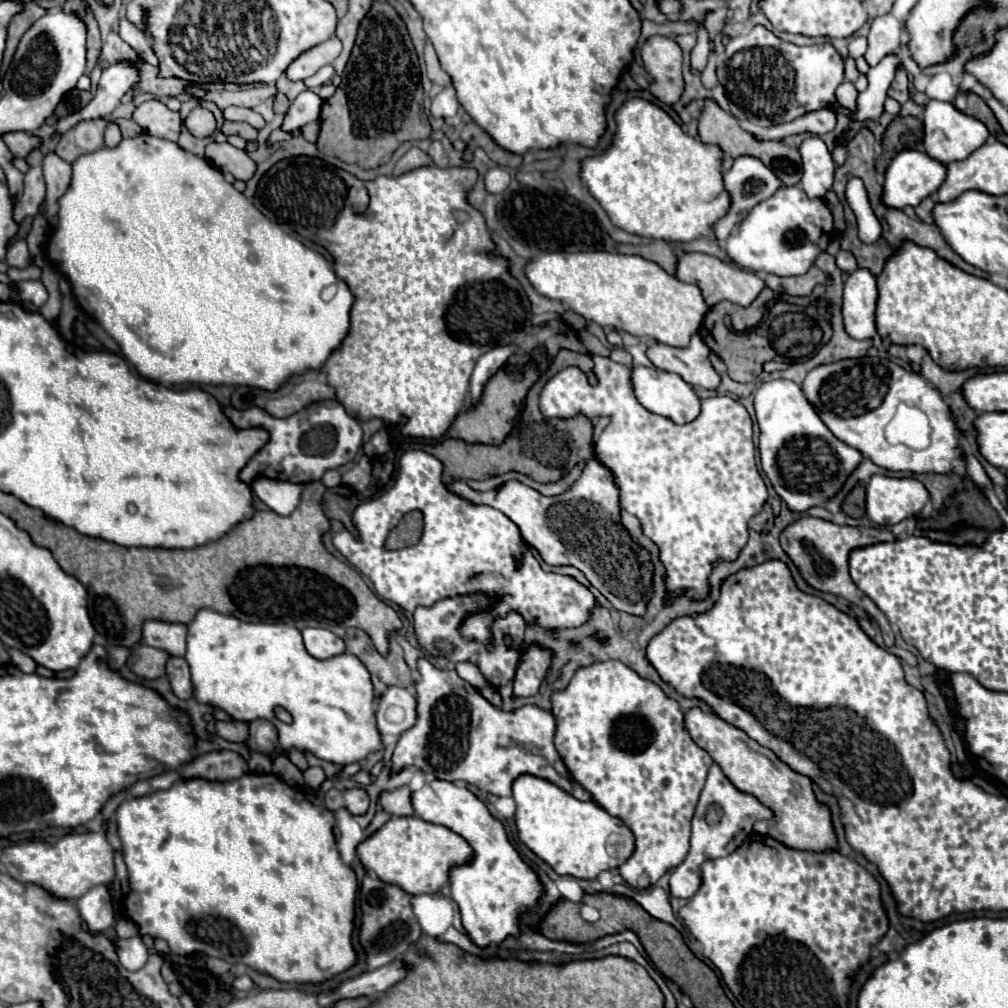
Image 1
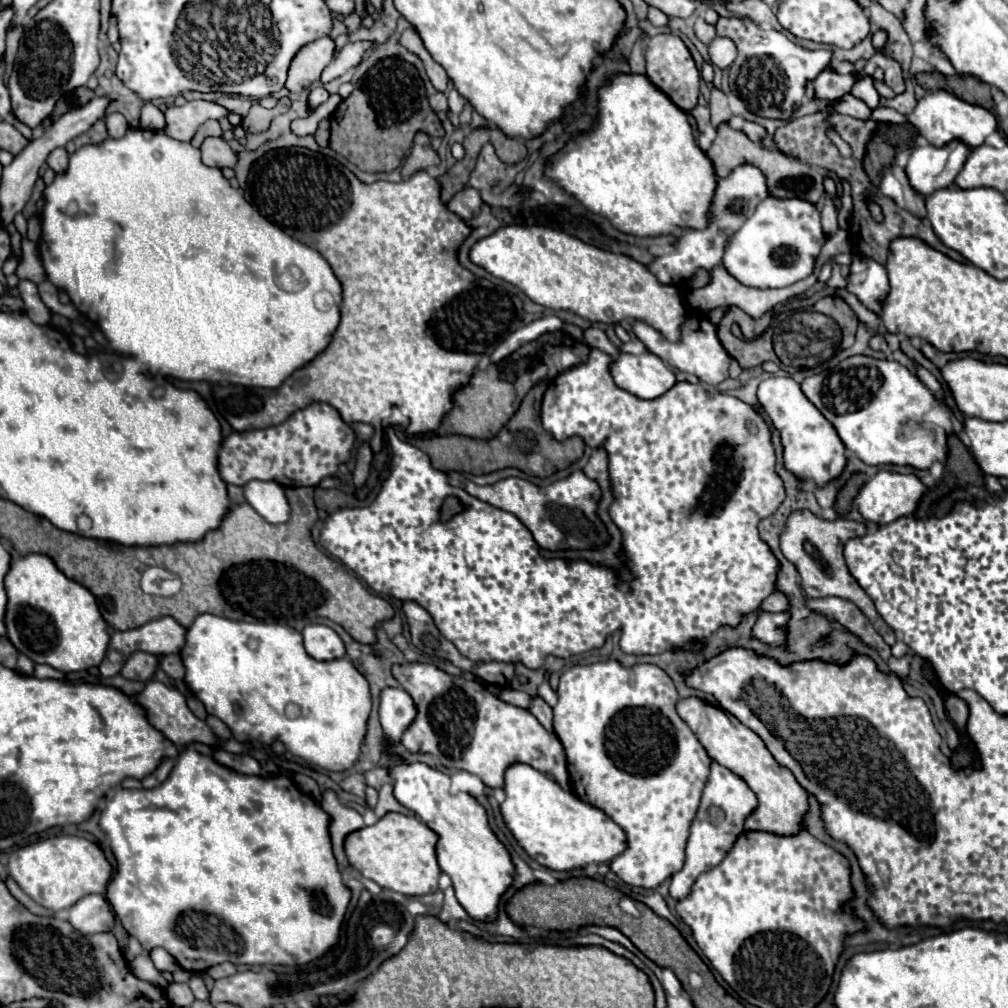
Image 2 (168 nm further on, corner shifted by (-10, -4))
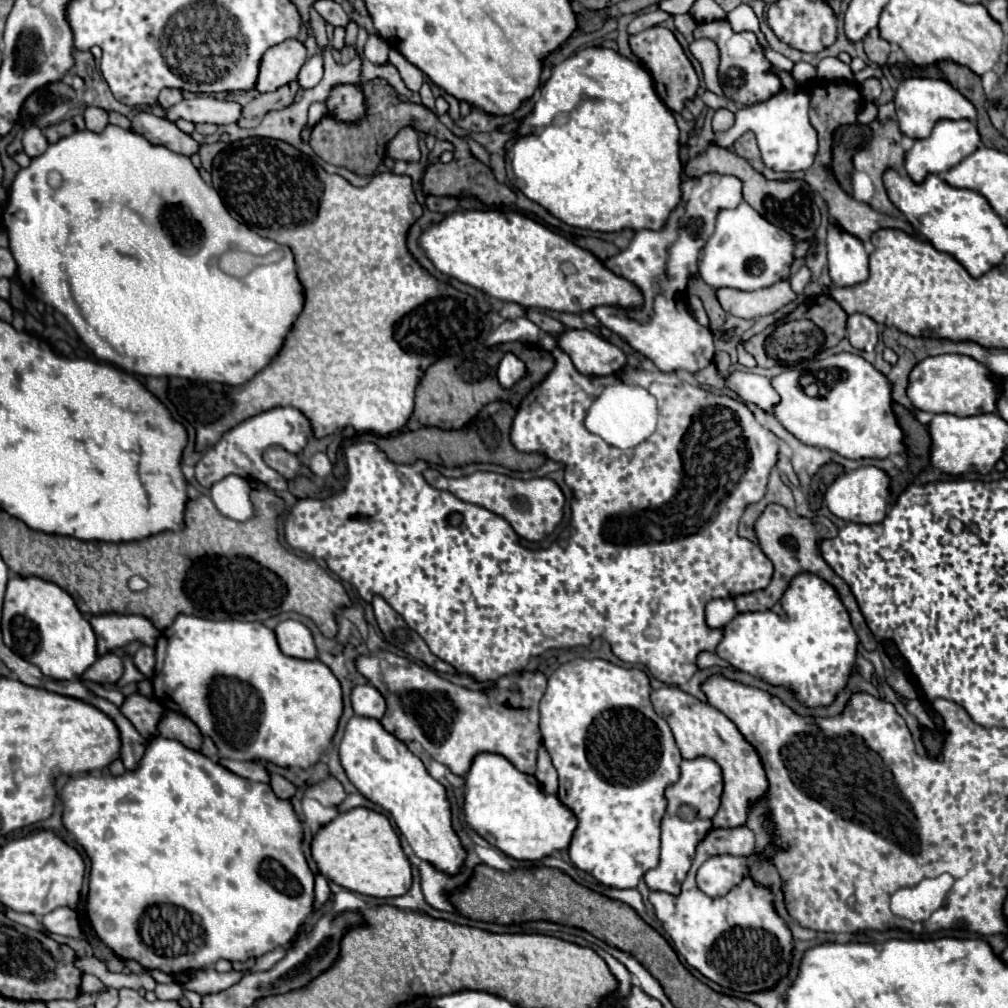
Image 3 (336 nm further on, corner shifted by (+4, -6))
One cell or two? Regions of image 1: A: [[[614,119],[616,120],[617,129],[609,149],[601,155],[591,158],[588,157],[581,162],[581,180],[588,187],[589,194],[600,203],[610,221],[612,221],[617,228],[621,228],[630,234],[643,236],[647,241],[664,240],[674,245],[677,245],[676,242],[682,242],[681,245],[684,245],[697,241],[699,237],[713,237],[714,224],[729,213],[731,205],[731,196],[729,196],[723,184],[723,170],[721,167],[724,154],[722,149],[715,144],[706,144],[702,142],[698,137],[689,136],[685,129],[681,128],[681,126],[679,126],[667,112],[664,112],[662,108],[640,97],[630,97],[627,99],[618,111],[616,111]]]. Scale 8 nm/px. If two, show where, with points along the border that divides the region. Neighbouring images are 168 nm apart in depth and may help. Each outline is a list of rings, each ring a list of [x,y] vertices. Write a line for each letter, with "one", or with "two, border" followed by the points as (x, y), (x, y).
A: one

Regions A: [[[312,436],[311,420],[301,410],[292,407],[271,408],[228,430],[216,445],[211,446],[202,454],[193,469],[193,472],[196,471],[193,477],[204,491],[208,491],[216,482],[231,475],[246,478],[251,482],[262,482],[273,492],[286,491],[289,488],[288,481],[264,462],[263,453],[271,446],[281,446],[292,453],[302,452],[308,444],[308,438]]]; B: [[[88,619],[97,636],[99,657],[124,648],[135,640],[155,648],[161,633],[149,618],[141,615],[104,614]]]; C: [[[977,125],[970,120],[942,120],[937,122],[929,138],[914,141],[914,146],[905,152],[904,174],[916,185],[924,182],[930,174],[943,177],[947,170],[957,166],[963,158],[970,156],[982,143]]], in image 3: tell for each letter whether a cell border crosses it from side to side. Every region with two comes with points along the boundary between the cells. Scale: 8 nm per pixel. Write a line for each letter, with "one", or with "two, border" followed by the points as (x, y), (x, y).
A: one
B: one
C: one

